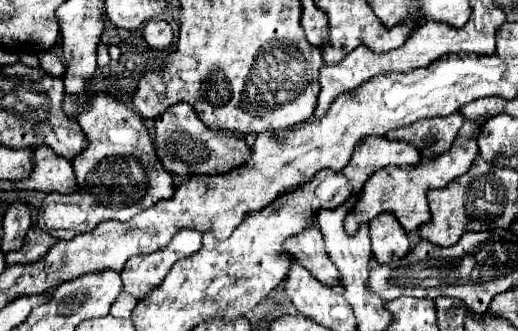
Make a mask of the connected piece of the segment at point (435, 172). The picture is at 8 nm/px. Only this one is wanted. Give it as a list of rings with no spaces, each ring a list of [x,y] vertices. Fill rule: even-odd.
[[[465,121],[463,127],[459,129],[459,135],[455,137],[451,149],[445,151],[443,155],[439,155],[435,159],[427,159],[419,167],[391,165],[391,167],[385,167],[383,171],[377,171],[375,175],[371,175],[371,179],[365,183],[363,191],[359,193],[359,201],[357,201],[355,209],[345,219],[345,231],[353,235],[363,223],[369,223],[375,215],[379,215],[383,211],[393,211],[407,233],[415,231],[423,223],[431,221],[431,211],[429,211],[429,203],[427,203],[427,191],[445,189],[449,185],[449,181],[453,181],[455,177],[459,177],[459,175],[469,171],[471,163],[479,155],[477,135],[479,135],[479,127],[475,123],[471,123],[471,121]]]

